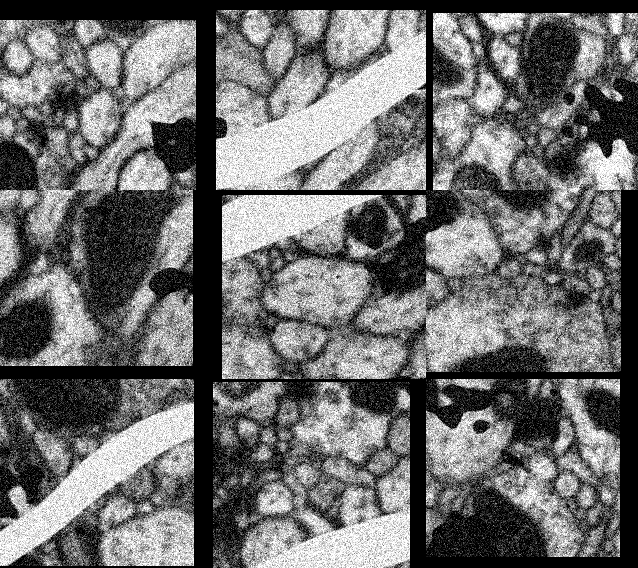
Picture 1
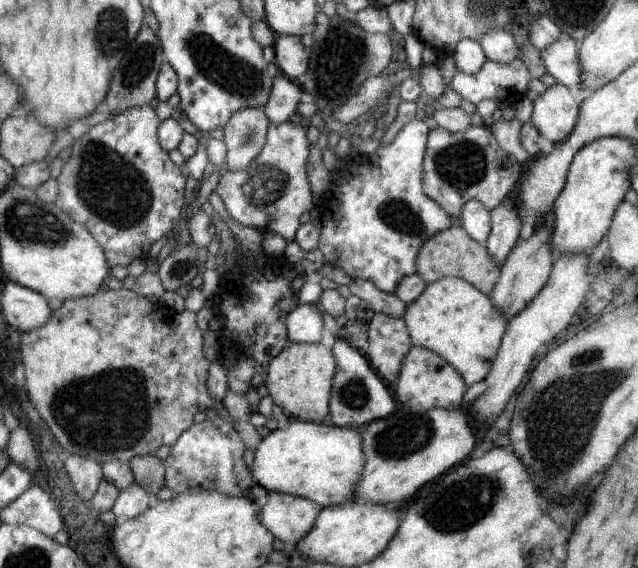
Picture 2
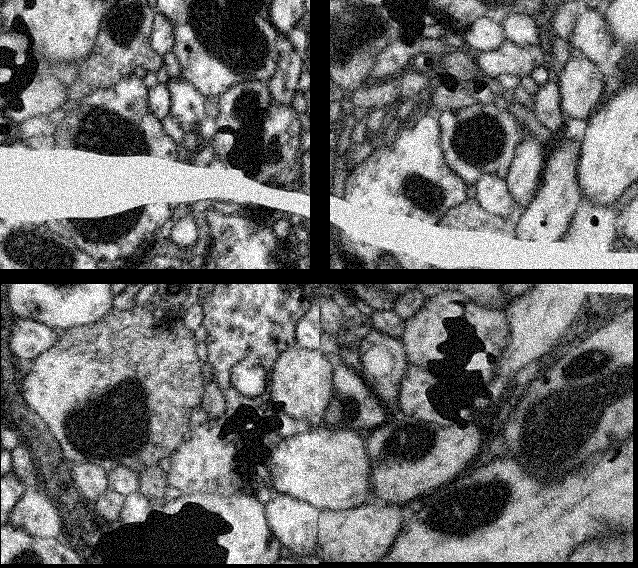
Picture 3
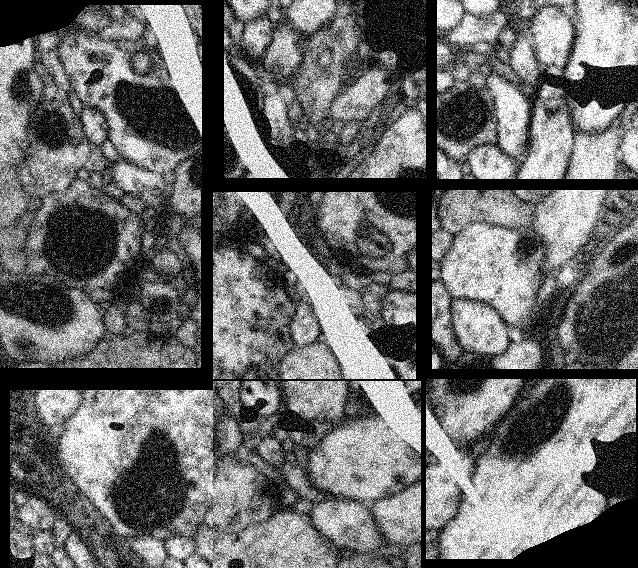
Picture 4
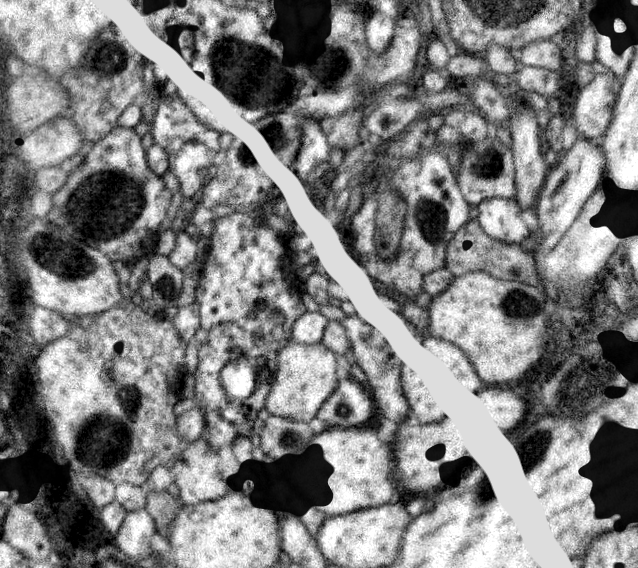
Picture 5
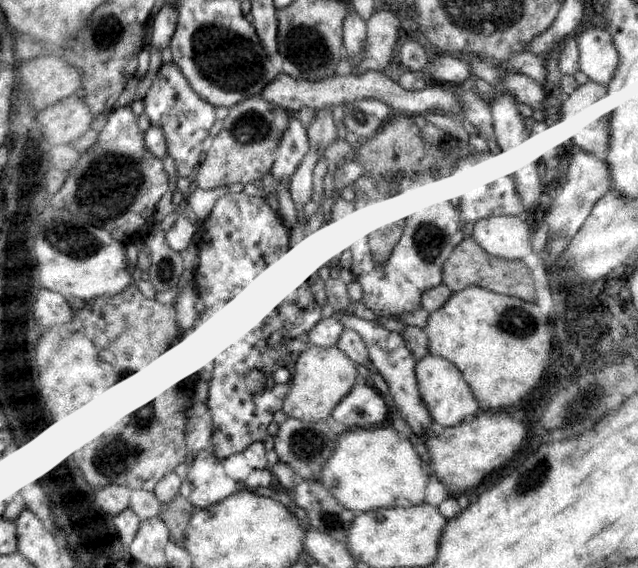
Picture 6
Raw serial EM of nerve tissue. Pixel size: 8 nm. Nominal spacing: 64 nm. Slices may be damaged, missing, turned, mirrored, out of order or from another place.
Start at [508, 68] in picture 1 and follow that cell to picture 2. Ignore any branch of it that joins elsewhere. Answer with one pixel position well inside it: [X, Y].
[290, 57]

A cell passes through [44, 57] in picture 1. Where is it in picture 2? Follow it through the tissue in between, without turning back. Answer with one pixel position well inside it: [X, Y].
[498, 45]

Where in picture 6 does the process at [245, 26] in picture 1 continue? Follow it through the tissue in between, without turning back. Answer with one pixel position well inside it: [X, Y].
[507, 237]

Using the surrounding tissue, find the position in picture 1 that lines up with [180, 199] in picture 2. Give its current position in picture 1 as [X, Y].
[578, 549]

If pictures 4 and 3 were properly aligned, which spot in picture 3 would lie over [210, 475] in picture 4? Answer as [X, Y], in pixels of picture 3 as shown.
[174, 428]

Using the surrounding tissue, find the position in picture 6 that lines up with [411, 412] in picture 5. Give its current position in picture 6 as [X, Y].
[430, 415]

